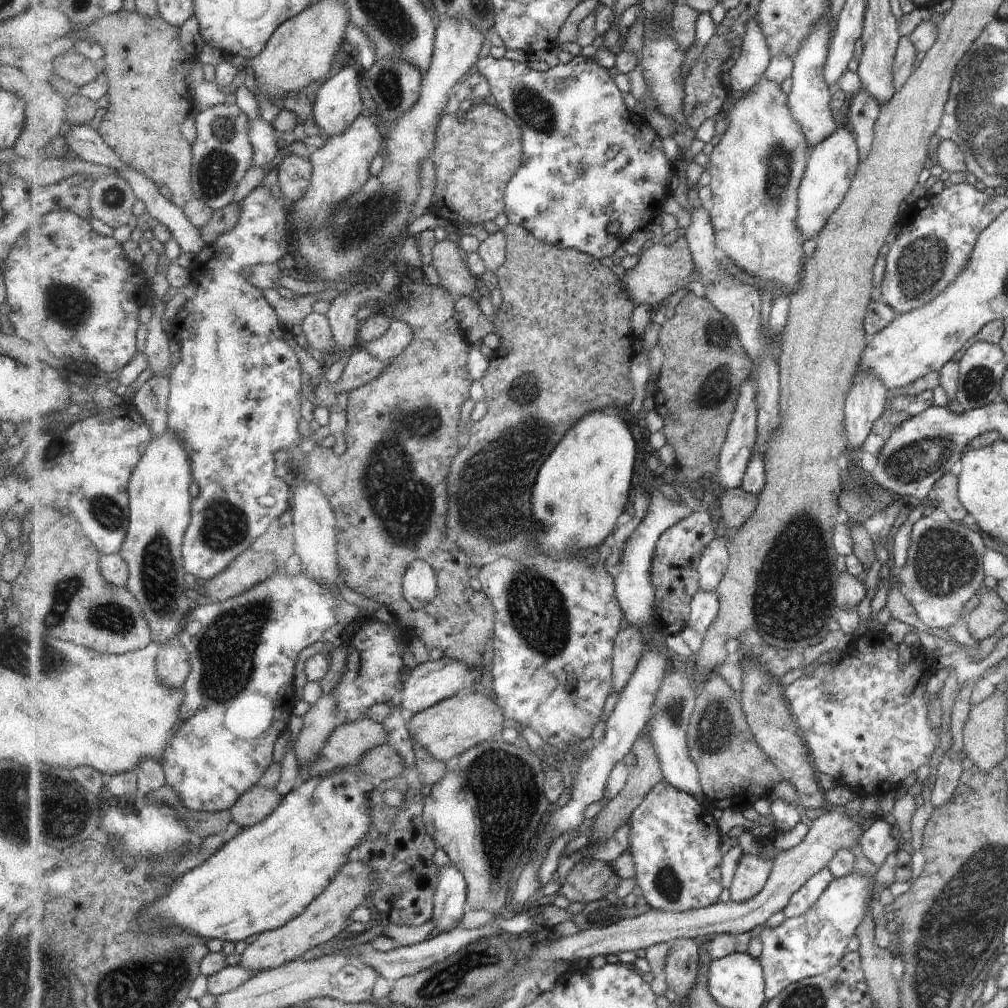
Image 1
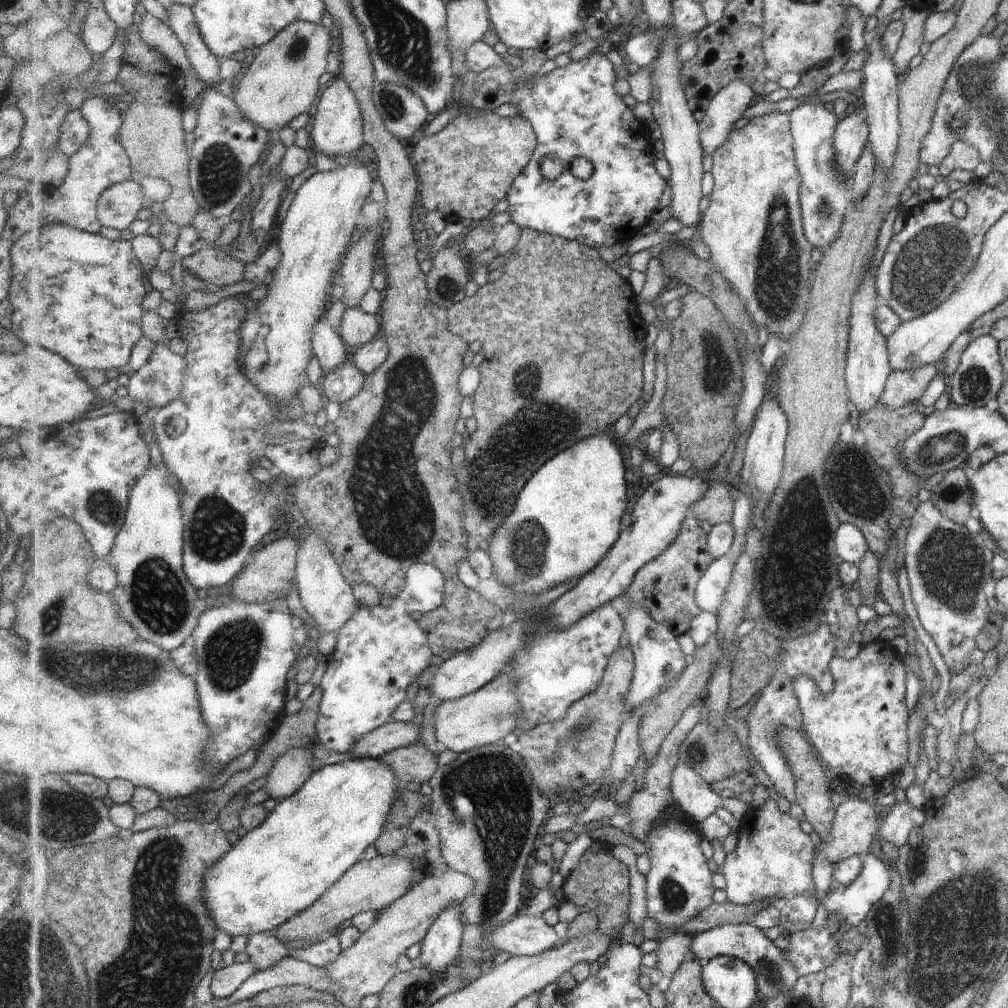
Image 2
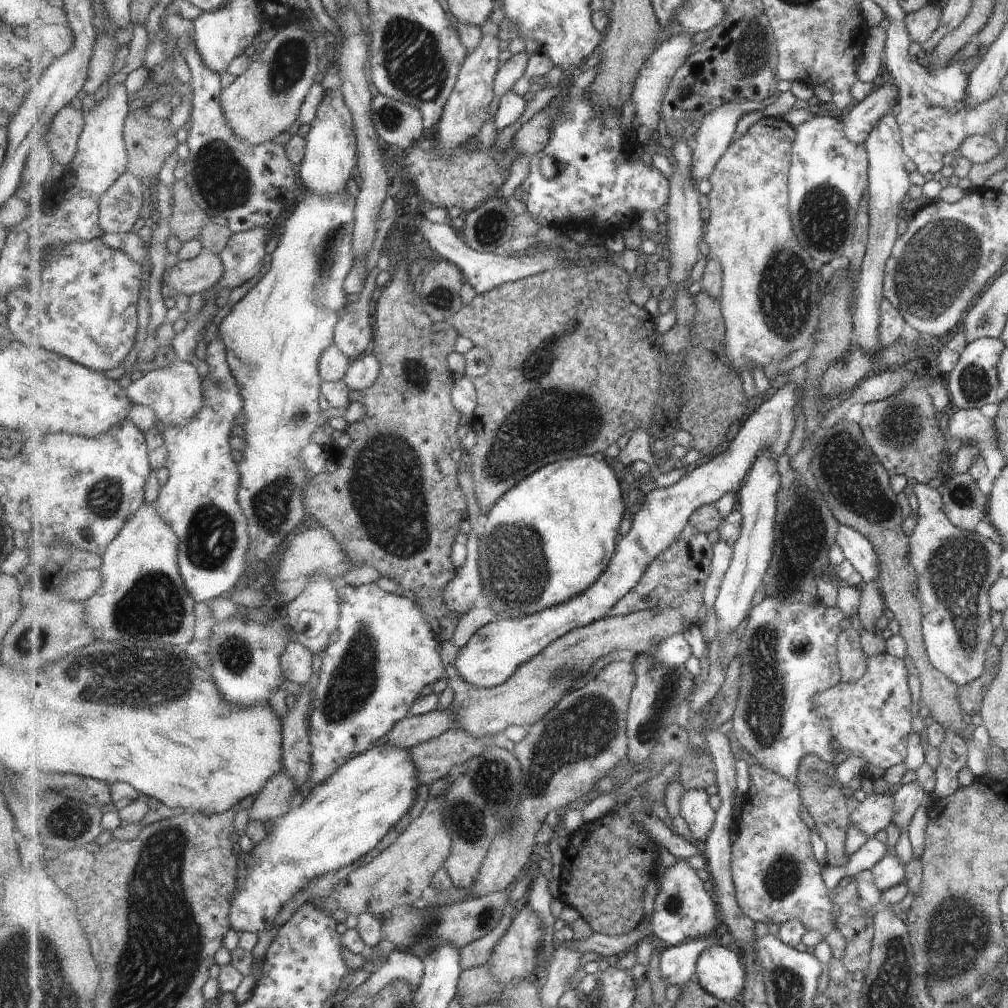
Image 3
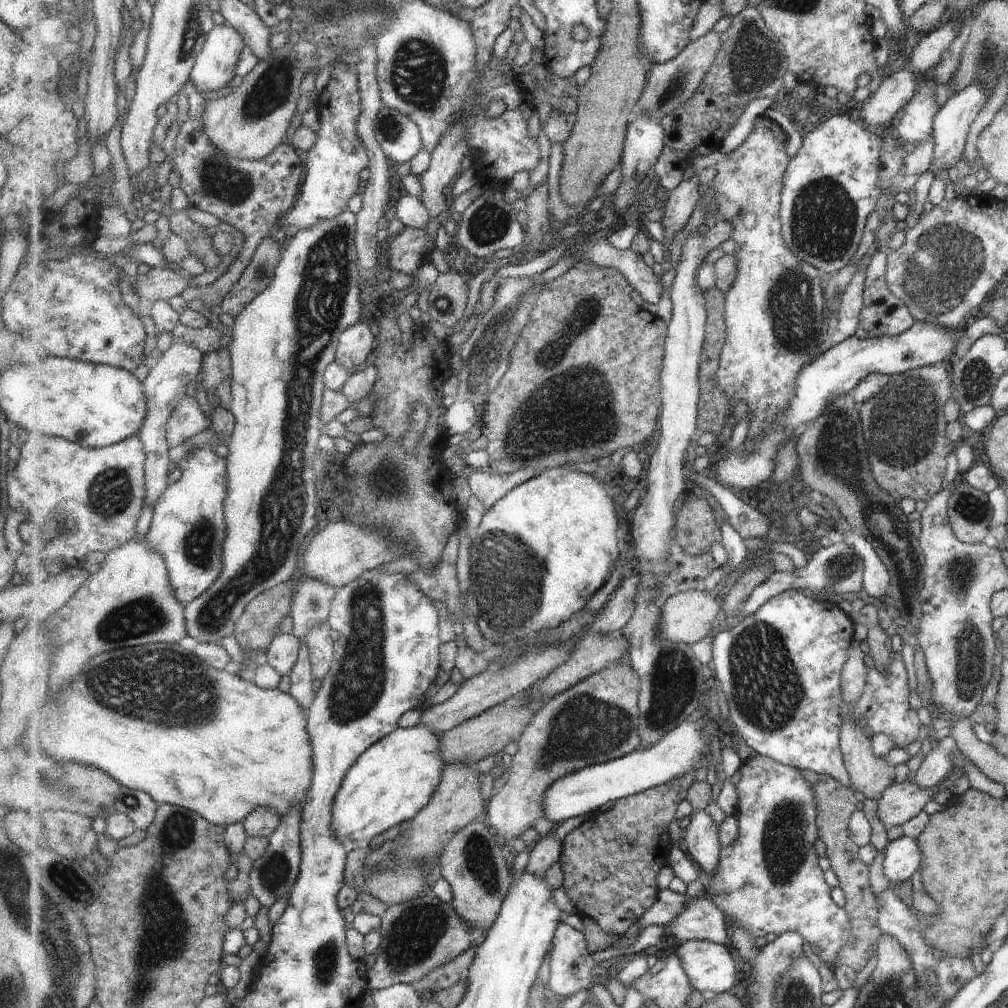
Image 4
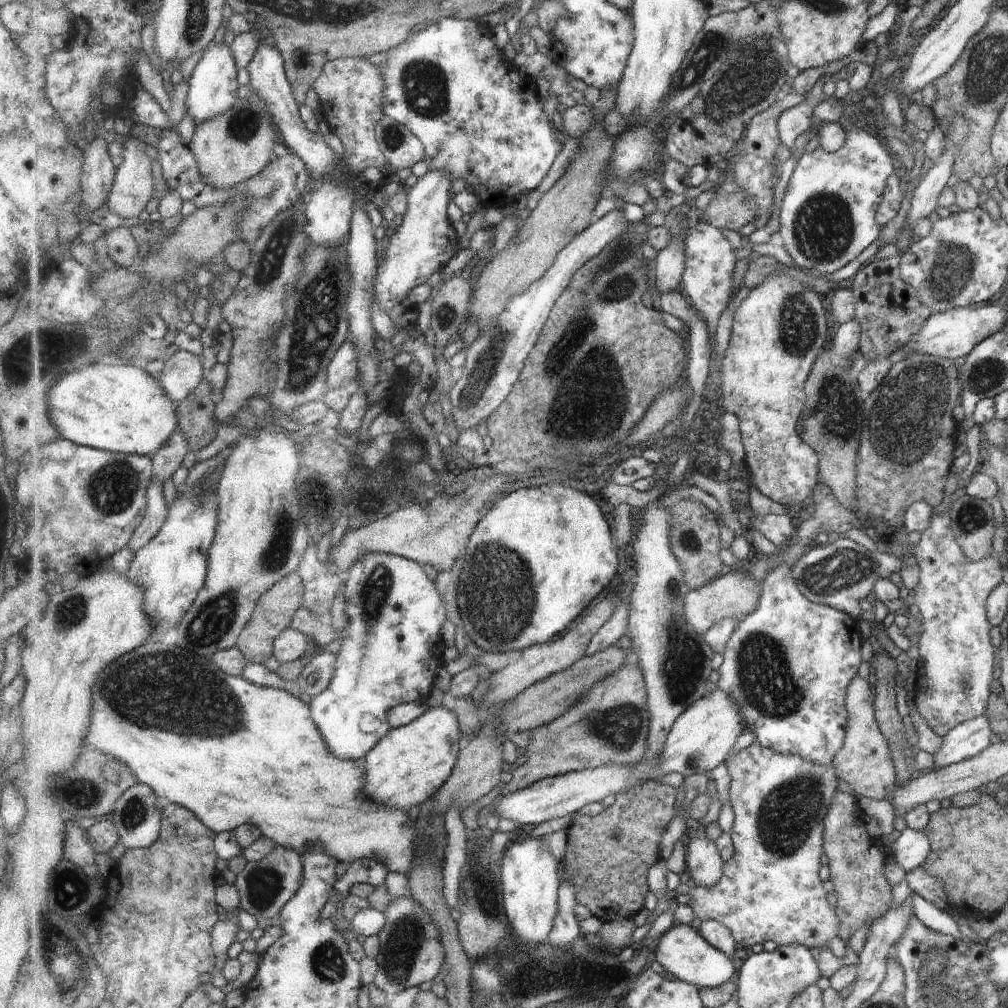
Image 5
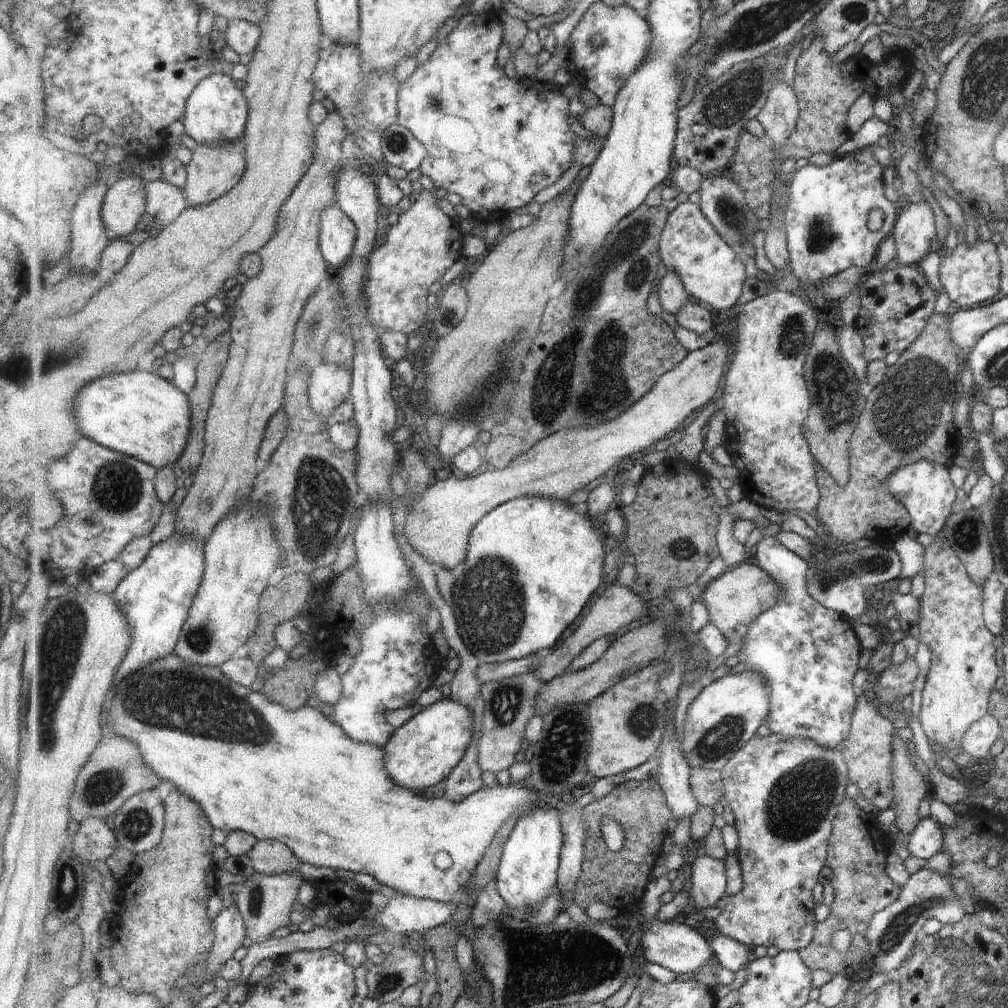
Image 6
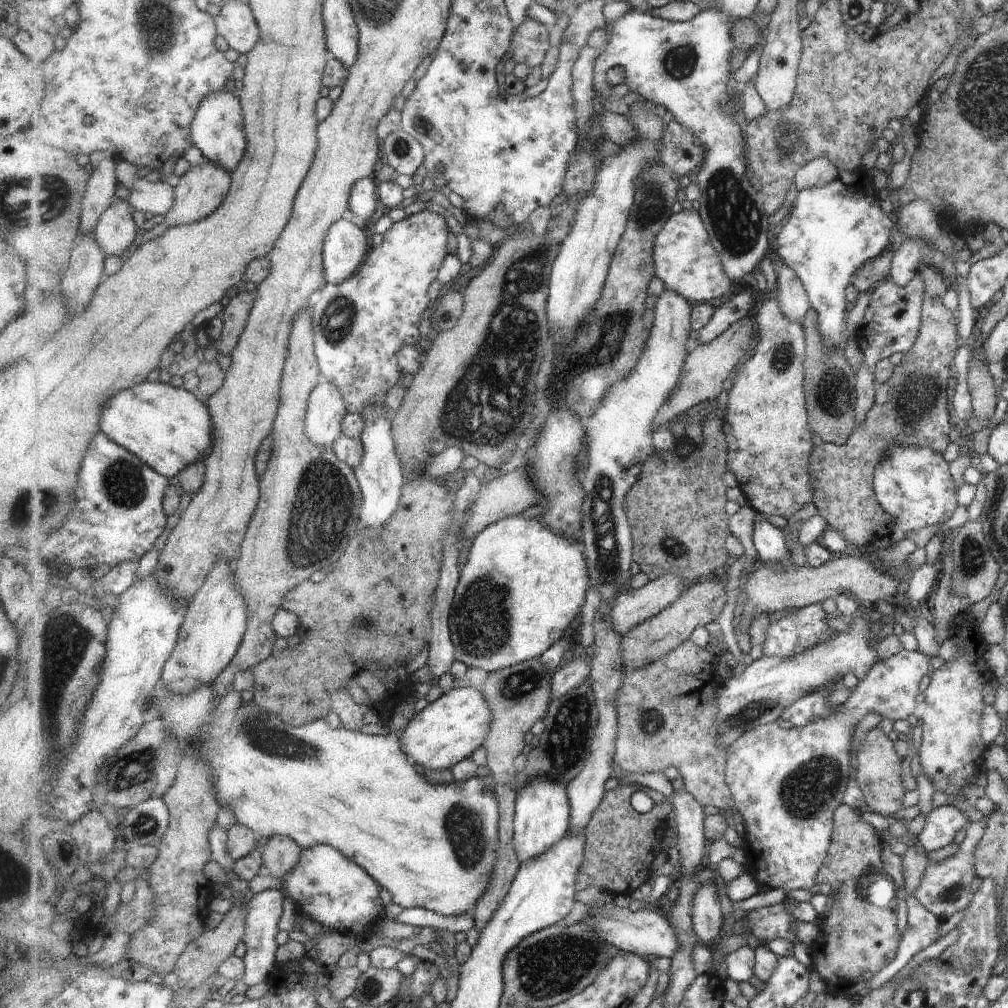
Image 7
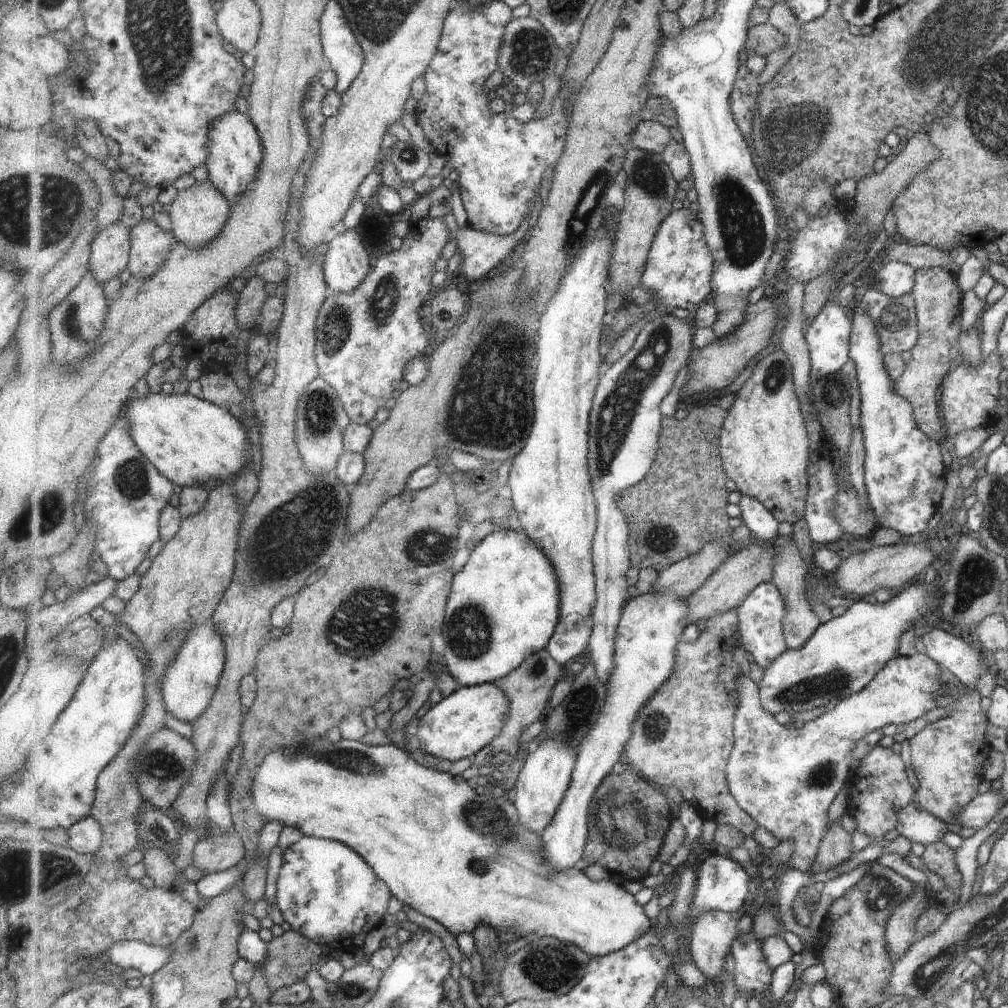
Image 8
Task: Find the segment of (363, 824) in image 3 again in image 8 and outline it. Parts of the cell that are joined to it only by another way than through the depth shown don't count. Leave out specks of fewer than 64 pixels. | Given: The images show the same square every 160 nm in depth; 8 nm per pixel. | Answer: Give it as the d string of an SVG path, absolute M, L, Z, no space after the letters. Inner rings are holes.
M485 683L471 687L459 686L448 697L430 707L421 718L415 738L433 756L451 761L469 759L501 734L511 705L509 697L497 683Z

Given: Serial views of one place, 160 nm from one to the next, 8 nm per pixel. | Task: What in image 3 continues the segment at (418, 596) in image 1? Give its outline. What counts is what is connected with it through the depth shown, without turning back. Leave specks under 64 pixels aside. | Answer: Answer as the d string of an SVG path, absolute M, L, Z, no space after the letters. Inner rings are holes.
M375 582L358 586L341 584L338 593L341 603L338 639L327 647L321 657L314 709L310 714L311 790L328 781L353 757L383 741L398 722L411 715L412 704L420 697L421 690L447 677L444 659L439 653L441 642L417 600L392 594Z

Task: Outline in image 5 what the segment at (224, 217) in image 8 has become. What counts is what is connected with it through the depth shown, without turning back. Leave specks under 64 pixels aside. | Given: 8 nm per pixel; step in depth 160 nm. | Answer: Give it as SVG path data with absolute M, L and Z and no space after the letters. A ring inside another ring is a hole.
M254 94L248 100L241 100L233 110L197 126L190 146L200 163L205 182L217 189L230 191L261 174L281 144L282 138L269 107L259 95Z

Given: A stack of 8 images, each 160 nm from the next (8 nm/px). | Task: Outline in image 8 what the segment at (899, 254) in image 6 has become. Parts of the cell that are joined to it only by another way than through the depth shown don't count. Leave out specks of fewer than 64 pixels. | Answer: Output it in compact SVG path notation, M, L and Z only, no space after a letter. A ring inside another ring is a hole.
M905 263L887 264L883 271L874 270L874 289L888 297L909 295L914 283L914 269Z

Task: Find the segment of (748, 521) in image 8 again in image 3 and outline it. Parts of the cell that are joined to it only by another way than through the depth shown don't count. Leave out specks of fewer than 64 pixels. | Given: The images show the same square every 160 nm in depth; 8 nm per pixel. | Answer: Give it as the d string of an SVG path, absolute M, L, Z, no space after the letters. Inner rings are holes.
M766 595L751 609L747 622L740 630L736 654L740 662L739 693L731 718L733 736L751 759L757 759L763 766L794 783L798 780L800 764L809 755L818 756L833 765L841 763L827 721L821 718L814 705L814 698L820 692L841 682L839 662L835 658L835 638L842 631L839 620L841 618L837 618L833 607L825 606L822 602L808 605L798 600Z

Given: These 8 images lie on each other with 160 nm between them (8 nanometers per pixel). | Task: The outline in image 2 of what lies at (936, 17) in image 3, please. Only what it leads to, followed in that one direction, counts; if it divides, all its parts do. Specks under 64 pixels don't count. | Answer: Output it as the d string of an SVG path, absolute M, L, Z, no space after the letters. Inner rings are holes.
M905 4L901 8L901 22L903 22L903 32L899 38L896 50L891 56L896 74L902 77L909 69L910 60L919 52L919 47L923 41L923 22L930 15L932 10L916 10L915 7L908 7Z

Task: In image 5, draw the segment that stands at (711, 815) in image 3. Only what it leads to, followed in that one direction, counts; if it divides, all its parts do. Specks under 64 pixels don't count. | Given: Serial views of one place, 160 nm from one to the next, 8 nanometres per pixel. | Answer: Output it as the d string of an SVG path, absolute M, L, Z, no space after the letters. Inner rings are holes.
M691 832L690 839L687 842L687 873L697 886L713 888L719 884L721 877L724 874L724 860L721 856L718 846L713 841L710 841L705 832Z

